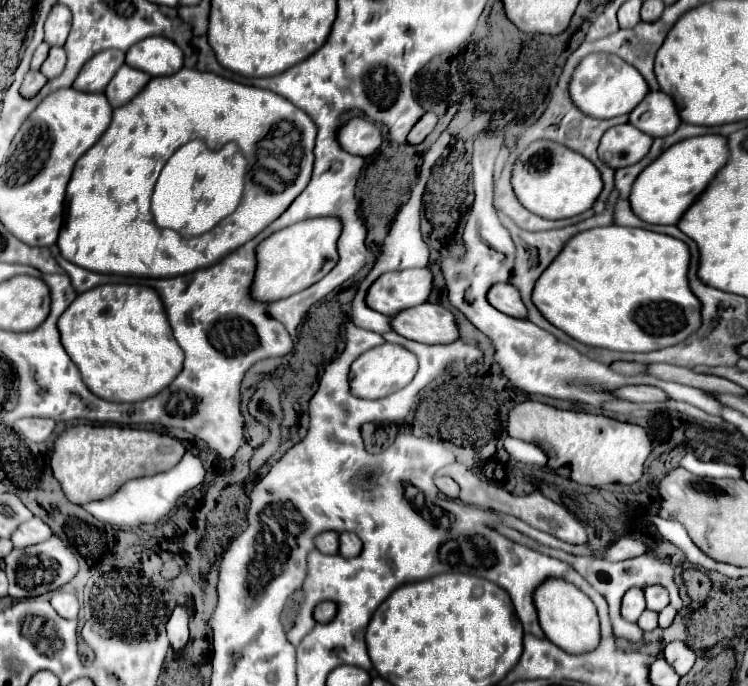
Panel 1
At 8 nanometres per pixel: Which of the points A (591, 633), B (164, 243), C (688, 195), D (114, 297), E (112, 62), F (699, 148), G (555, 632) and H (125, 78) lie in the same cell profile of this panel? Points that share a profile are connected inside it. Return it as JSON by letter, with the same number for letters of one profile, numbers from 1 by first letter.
{"A":1,"B":2,"C":3,"D":4,"E":5,"F":3,"G":1,"H":6}

